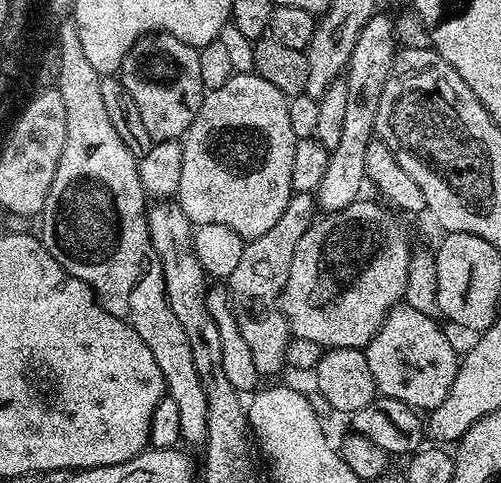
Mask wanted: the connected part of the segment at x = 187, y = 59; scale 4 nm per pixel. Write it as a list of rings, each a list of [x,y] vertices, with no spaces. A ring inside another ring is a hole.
[[[155,32],[136,40],[128,56],[124,56],[120,77],[132,100],[136,100],[151,143],[179,141],[188,132],[192,120],[196,120],[204,97],[198,52],[199,47],[184,44],[176,36]]]

